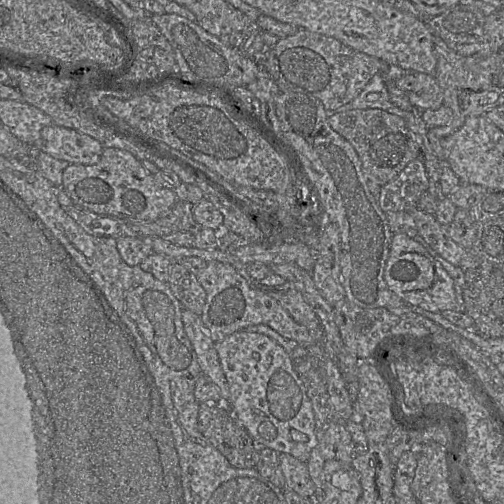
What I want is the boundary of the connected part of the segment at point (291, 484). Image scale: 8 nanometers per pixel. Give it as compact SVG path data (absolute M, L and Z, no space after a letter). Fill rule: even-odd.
M279 453L278 459L286 487L303 497L313 499L315 485L308 472L307 463L298 460L288 453Z

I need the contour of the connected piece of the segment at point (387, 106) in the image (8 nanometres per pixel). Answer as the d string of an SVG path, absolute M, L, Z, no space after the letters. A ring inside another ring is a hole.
M375 74L361 93L350 103L337 109L326 111L326 116L328 118L338 113L354 109L381 109L403 119L409 115L408 112L399 109L390 101L386 88L386 80L380 74Z

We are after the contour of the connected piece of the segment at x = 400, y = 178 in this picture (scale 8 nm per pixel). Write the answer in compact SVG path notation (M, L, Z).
M414 159L396 178L381 186L377 203L384 213L411 211L427 189L425 167L418 159Z

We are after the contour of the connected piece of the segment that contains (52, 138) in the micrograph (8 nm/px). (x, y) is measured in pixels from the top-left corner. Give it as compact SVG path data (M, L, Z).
M54 124L45 127L38 142L31 146L55 159L80 165L97 164L104 150L101 143L89 135Z

